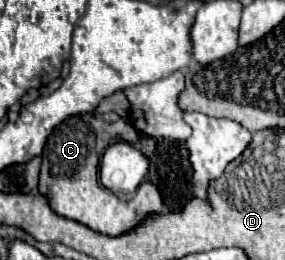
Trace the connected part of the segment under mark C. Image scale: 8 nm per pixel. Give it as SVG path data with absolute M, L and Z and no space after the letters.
M88 114L66 118L52 132L52 136L48 138L44 146L40 184L38 184L38 192L46 196L50 208L58 216L76 220L106 236L126 234L126 230L134 230L134 226L138 226L142 218L162 212L162 198L156 186L150 182L140 184L130 202L124 198L118 198L114 192L106 190L100 184L100 178L98 178L100 156L104 154L104 148L110 146L110 142L114 140L128 140L128 142L138 140L138 132L130 120L118 120L110 124Z

